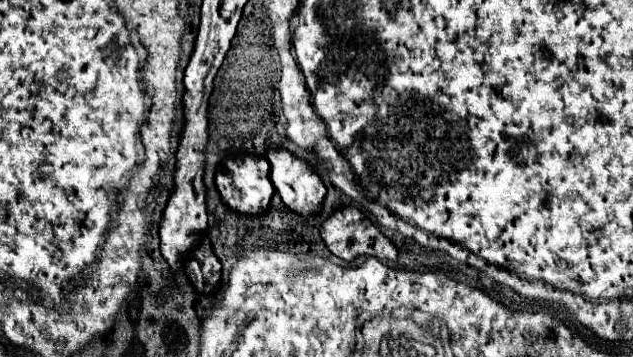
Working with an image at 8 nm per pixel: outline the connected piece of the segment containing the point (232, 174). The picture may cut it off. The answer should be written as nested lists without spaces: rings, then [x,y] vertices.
[[[253,156],[225,160],[217,170],[215,184],[223,198],[223,204],[227,204],[231,210],[235,210],[239,214],[247,214],[247,216],[263,216],[269,210],[271,196],[275,192],[271,180],[269,180],[269,162],[265,158],[253,158]]]

